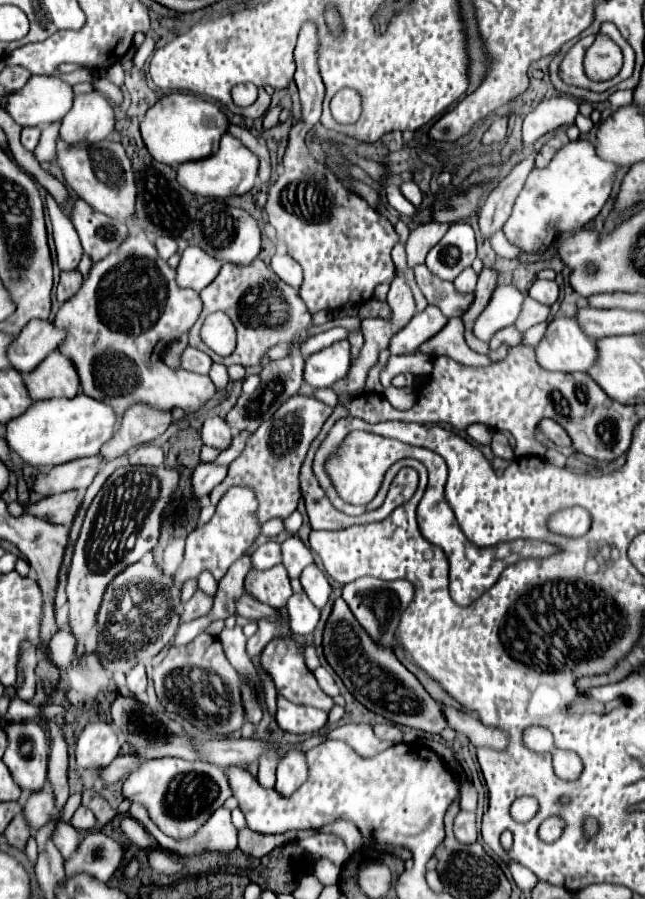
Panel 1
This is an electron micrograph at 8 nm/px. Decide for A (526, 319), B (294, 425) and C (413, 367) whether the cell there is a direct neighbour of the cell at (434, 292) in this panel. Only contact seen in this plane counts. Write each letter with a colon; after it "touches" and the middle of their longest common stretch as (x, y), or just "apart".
A: apart
B: apart
C: apart

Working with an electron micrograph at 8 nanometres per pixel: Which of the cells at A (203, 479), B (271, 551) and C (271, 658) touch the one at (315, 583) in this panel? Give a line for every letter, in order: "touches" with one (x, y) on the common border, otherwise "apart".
A: apart
B: apart
C: apart

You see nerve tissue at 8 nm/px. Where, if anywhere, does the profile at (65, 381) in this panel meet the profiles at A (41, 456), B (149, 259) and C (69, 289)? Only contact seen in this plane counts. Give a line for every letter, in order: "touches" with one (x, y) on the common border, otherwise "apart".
A: touches (57, 397)
B: touches (73, 365)
C: apart

